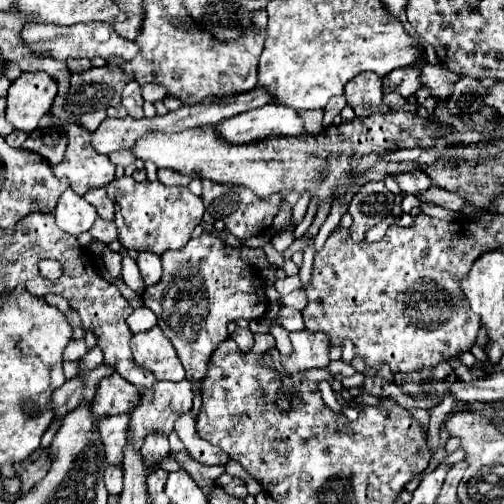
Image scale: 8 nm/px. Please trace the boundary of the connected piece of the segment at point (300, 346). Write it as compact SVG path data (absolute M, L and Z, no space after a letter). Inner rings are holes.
M303 329L289 333L289 337L293 343L293 355L281 357L287 375L297 375L315 367L327 367L331 363L331 339L325 333L311 333Z

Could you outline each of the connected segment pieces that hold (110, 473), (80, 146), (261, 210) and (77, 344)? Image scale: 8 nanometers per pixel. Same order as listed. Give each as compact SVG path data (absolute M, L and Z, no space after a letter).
M107 467L107 473L105 473L105 479L107 479L107 485L109 485L109 493L111 495L119 495L121 487L123 487L123 471L121 467Z
M63 122L67 139L65 159L53 167L57 177L67 177L77 195L85 195L93 187L105 187L115 179L115 165L91 145L91 133L79 125Z
M203 179L201 199L205 203L205 209L213 217L221 219L225 223L225 227L237 239L249 239L253 235L267 231L273 225L273 219L279 213L279 205L281 205L281 195L273 195L269 199L259 199L257 195L251 195L249 189L245 189L243 185L221 185L221 183L213 183L207 179Z
M82 339L71 340L63 353L63 361L75 361L81 359L85 353L87 353L88 348Z

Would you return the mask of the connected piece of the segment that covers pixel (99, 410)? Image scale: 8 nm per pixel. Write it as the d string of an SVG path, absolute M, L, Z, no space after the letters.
M119 373L101 379L93 399L95 421L105 415L133 411L139 405L139 397L141 397L139 389L133 383L119 377Z

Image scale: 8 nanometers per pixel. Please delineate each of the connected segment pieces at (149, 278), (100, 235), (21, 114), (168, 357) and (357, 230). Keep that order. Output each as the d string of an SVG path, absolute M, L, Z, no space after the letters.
M143 251L137 257L137 265L139 265L141 275L145 279L145 285L155 285L161 279L161 261L159 261L159 255Z
M97 219L93 229L91 229L91 235L101 243L111 243L111 241L117 239L117 225L113 221Z
M21 73L9 87L7 95L7 121L23 131L35 131L43 115L49 113L57 85L47 73Z
M159 327L133 335L131 351L135 363L153 373L157 381L181 381L185 377L185 369L175 353L175 347Z
M383 181L365 183L359 193L353 197L349 205L349 213L353 215L351 237L353 241L363 241L365 231L385 219L393 209L393 193L387 191Z

